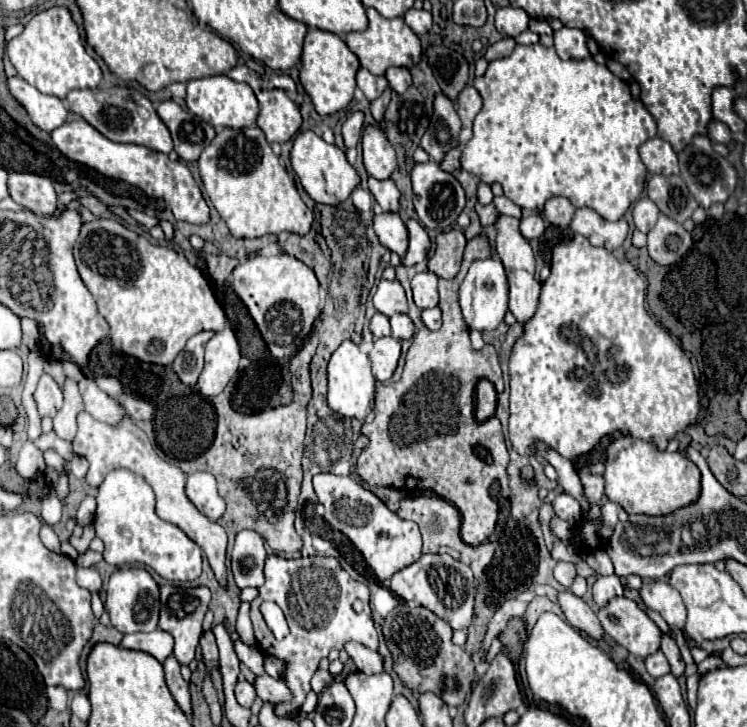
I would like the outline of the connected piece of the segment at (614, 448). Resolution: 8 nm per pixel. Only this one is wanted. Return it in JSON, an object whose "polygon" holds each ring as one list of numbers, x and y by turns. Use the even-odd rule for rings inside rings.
{"polygon":[[618,437,604,451,606,497,624,507,628,515,666,515,684,507,700,495,700,471,680,453,656,451,650,443,636,437]]}

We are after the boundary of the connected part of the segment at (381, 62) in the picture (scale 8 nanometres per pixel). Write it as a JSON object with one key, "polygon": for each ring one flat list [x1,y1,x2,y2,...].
{"polygon":[[366,9,366,15,368,15,370,23,368,23,368,27,364,31,344,35,344,43,358,57,360,67,368,69,374,75,384,75,384,71,388,67,412,67,412,65,416,65,420,61,420,55,422,55,420,39,404,23,402,17,386,19,376,9]]}

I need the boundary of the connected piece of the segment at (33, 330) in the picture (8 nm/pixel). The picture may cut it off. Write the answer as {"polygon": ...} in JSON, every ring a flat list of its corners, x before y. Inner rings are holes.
{"polygon":[[22,319,22,341,30,351,36,351,40,333,38,333,38,325,32,319]]}

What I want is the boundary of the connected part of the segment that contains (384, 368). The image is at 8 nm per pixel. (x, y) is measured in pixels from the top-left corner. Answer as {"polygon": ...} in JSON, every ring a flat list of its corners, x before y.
{"polygon":[[380,337,370,349,372,373,378,381,388,381,400,359,400,343,394,337]]}

